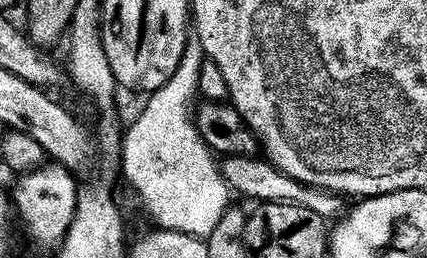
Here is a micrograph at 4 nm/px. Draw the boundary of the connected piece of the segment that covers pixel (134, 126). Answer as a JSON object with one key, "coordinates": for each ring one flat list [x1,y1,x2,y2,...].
{"coordinates":[[189,40,185,43,185,54,179,60,179,64,175,68,175,72,171,72,171,76,164,82,160,88,155,91,152,91,148,95,149,98,145,102,145,107,137,114,137,119,129,126,129,131,124,131,123,137,119,142,119,159,121,158,121,170,125,173,125,178,127,181,133,185,133,190,137,193,137,198,139,201,145,205,145,210,154,218,156,225,162,230,178,230,184,234,193,234,196,238,205,240,210,234,213,233,213,229,216,228,216,225,219,223,220,216,222,214,223,208,230,205,229,198,231,199,231,191,228,184,225,182,225,177,221,174,219,169,218,159,215,157,212,150,209,149,209,146,203,142,201,136,195,124,193,123,193,112,192,109,195,105,195,99,198,97,197,92,197,81,199,80,199,72,201,71,201,59,203,57,203,51,201,49,201,43,196,40]]}

